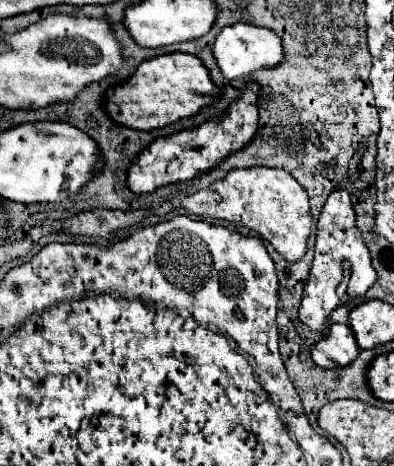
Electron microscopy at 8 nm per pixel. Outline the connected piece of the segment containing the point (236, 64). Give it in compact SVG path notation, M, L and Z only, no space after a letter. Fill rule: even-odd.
M235 23L229 27L223 27L221 33L215 37L213 43L213 57L217 61L217 67L221 69L223 77L235 79L241 75L255 73L263 67L275 67L283 59L283 47L279 35L275 35L269 29L255 27L249 23Z

